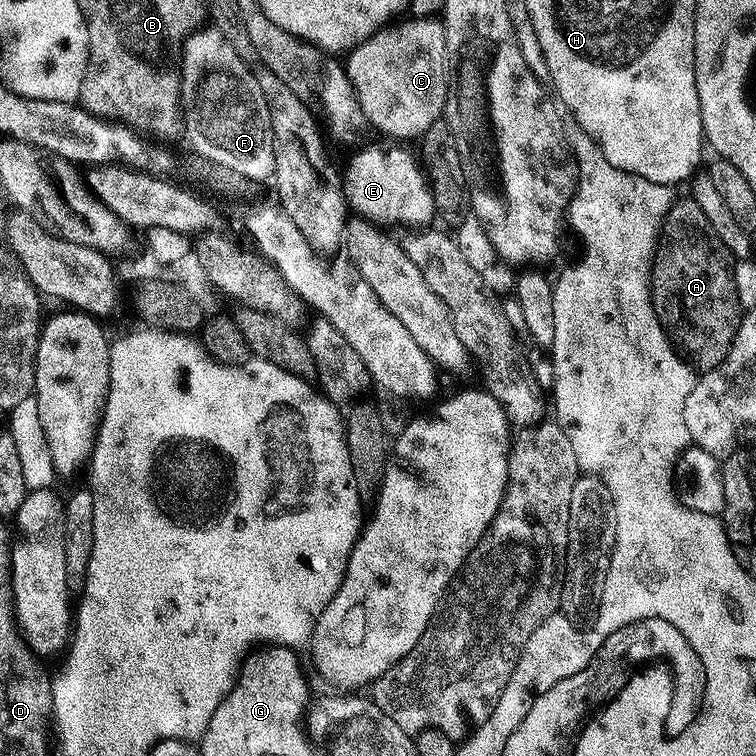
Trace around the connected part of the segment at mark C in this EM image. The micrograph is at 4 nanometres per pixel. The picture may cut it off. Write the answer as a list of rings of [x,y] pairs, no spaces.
[[[436,18],[409,19],[381,28],[377,35],[369,36],[346,56],[346,75],[356,92],[360,109],[364,111],[365,121],[392,136],[388,138],[396,142],[408,142],[411,136],[423,137],[424,131],[443,117],[444,104],[448,101],[450,57],[444,41],[443,23]]]

